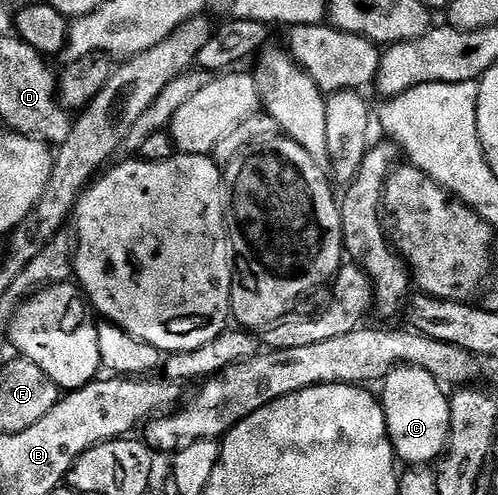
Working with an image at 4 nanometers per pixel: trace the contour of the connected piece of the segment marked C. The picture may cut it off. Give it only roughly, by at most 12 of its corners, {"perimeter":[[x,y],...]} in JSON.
{"perimeter":[[398,366],[382,389],[388,438],[409,467],[435,463],[450,398],[422,368]]}

